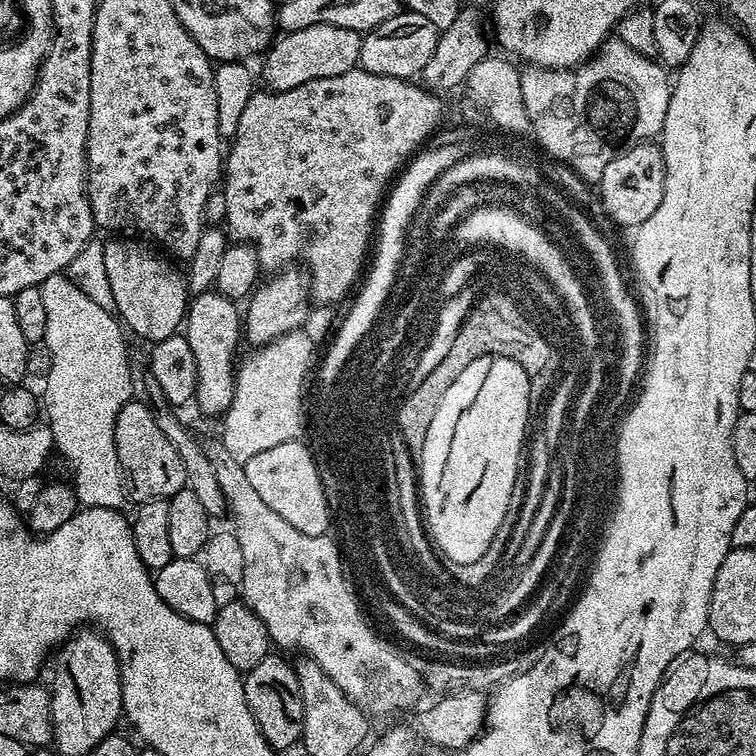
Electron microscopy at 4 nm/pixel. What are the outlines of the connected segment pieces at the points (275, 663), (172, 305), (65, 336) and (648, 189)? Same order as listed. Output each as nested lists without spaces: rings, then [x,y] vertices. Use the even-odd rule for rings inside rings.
[[[269,654],[243,677],[246,700],[269,744],[277,750],[299,745],[304,735],[304,703],[296,669],[282,657]]]
[[[133,237],[114,238],[103,243],[106,274],[110,281],[111,294],[114,295],[115,311],[127,327],[136,324],[140,328],[145,327],[150,332],[156,332],[155,334],[171,333],[177,329],[175,327],[179,322],[181,325],[187,313],[188,291],[185,277],[181,271],[178,272],[178,266],[155,245],[141,237]]]
[[[63,273],[48,275],[39,285],[39,289],[46,311],[46,334],[43,341],[50,354],[44,396],[42,392],[42,404],[43,407],[45,404],[48,416],[46,422],[50,425],[55,443],[60,448],[62,446],[74,464],[77,499],[85,507],[123,507],[128,490],[125,474],[121,470],[121,463],[118,462],[114,428],[117,425],[119,410],[134,396],[123,327],[109,309],[98,306],[83,289],[77,287],[71,277]]]
[[[636,142],[623,150],[617,151],[612,157],[612,161],[602,170],[602,178],[598,181],[600,188],[600,200],[604,203],[604,208],[608,211],[608,216],[616,224],[621,224],[624,228],[635,230],[640,227],[654,210],[662,202],[664,193],[664,149],[656,142]]]

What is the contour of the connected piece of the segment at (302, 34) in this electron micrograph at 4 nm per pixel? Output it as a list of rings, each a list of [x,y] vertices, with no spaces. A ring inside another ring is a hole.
[[[315,24],[306,30],[289,32],[281,37],[267,49],[263,57],[264,76],[268,79],[267,87],[272,90],[284,92],[311,80],[321,80],[324,76],[340,76],[344,72],[351,72],[360,63],[362,36],[349,28]]]

